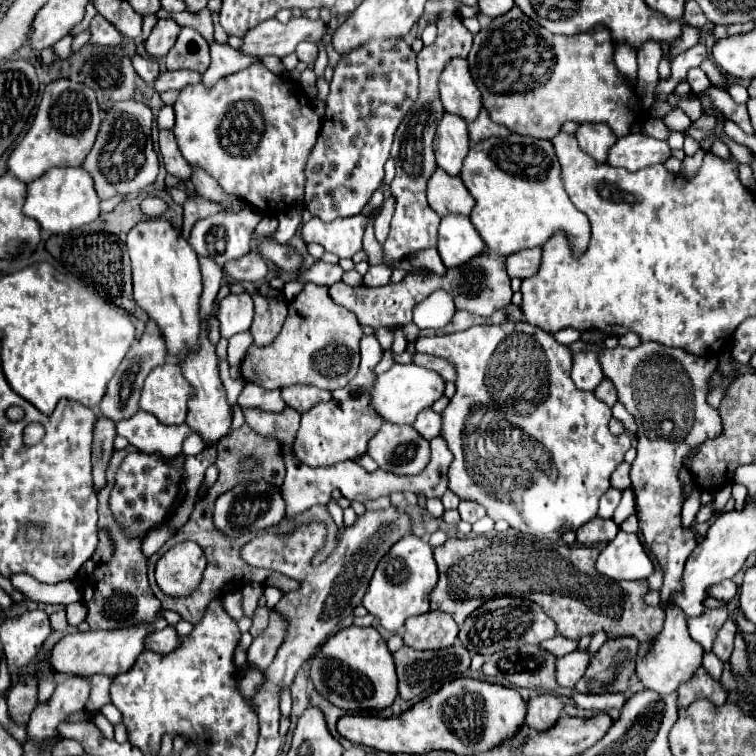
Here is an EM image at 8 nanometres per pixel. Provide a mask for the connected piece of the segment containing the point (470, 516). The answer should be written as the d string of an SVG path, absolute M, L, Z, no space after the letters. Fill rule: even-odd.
M461 501L461 503L459 503L459 515L461 515L463 521L475 523L475 521L479 521L479 519L485 517L485 509L483 509L481 505L477 505L477 503Z

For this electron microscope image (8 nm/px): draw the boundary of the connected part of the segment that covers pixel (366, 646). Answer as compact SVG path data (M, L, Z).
M351 625L329 637L309 659L309 679L319 695L345 711L385 709L397 697L393 655L375 627Z

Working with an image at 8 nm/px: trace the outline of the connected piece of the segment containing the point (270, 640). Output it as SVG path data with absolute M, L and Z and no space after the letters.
M271 609L271 619L269 619L269 627L267 631L253 639L249 651L247 651L247 663L259 671L267 669L269 663L273 661L275 657L275 651L279 649L283 637L285 637L285 619L281 619L273 609Z

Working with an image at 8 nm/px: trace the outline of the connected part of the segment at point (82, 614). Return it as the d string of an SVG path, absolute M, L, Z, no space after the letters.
M79 601L79 603L71 603L71 605L67 605L65 607L65 611L67 611L67 619L69 619L69 625L79 625L81 621L85 621L85 617L87 617L87 609L85 609L85 605Z

